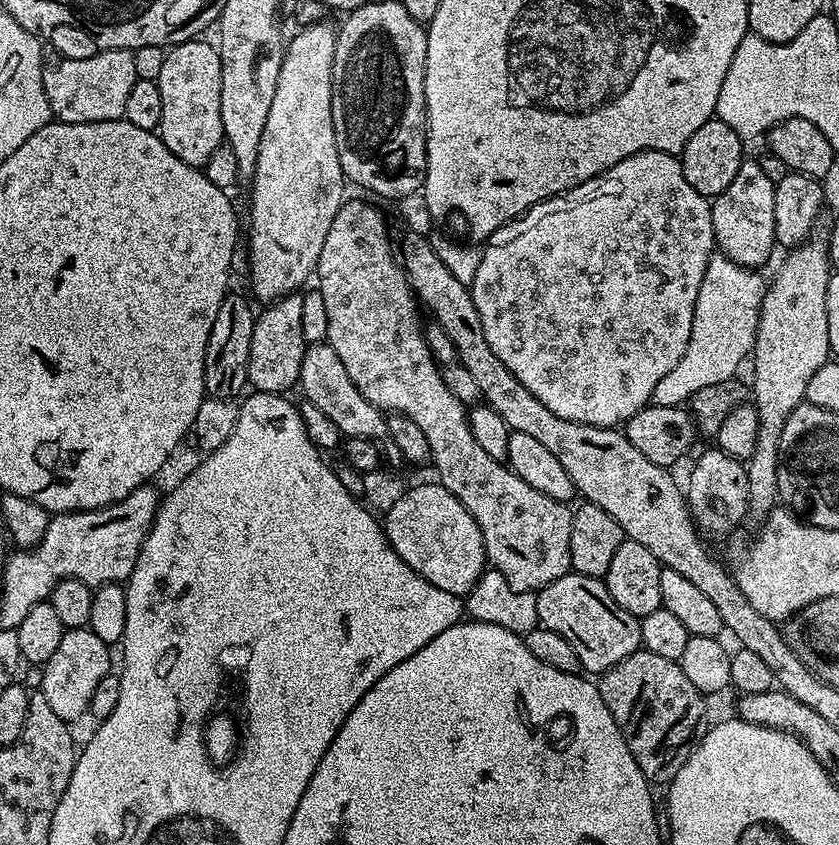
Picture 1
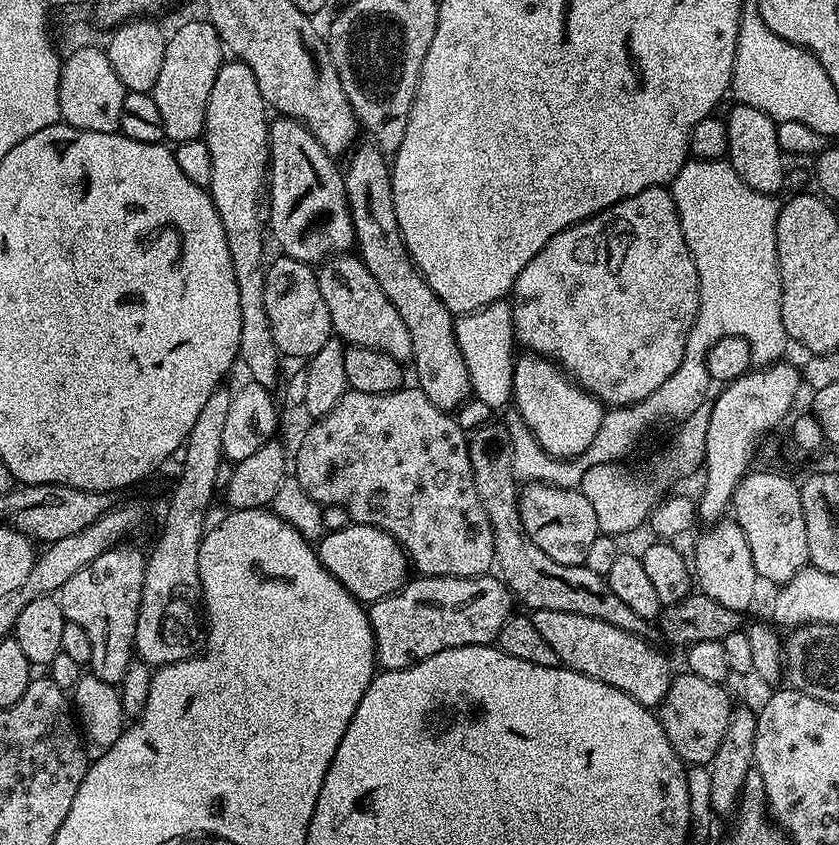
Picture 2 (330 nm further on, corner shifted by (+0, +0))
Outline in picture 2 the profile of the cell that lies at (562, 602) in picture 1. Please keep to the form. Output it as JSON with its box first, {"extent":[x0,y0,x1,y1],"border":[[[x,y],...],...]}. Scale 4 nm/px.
{"extent":[531,608,674,709],"border":[[[538,608],[531,613],[531,617],[542,638],[546,638],[554,654],[558,654],[563,667],[572,668],[630,694],[630,698],[637,700],[643,708],[655,709],[664,703],[664,696],[674,679],[674,671],[668,665],[667,658],[654,645],[648,644],[652,642],[645,637],[618,630],[618,626],[610,626],[610,622],[582,614]]]}

